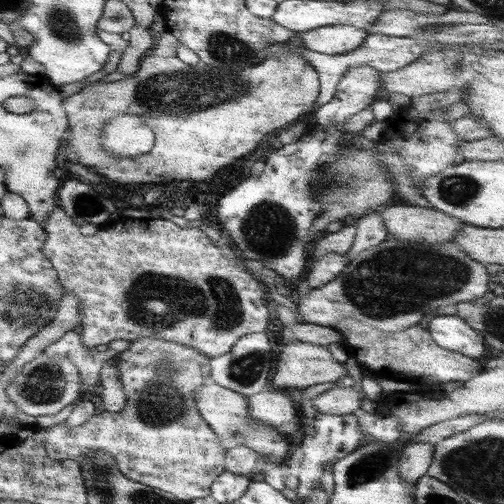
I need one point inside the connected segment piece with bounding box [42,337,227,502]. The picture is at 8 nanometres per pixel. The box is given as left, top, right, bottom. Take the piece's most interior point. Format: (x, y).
(160, 433)

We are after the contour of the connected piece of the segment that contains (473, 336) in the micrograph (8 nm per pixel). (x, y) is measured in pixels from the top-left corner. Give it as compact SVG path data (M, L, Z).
M430 316L428 330L433 341L446 350L478 360L486 350L485 340L463 318Z

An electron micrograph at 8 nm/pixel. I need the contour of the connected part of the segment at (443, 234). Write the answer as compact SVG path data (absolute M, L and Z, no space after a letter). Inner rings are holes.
M393 205L382 208L382 220L389 236L396 240L443 244L454 241L463 227L460 219L448 216L432 207Z

